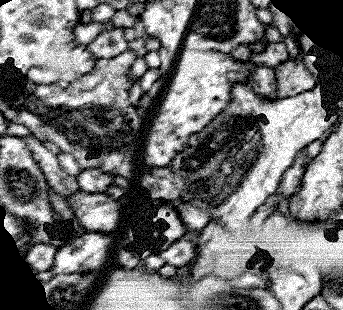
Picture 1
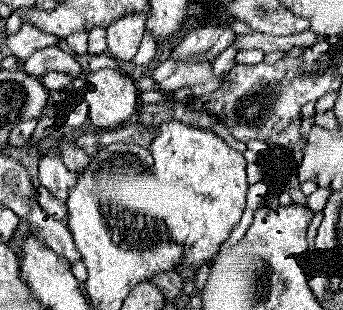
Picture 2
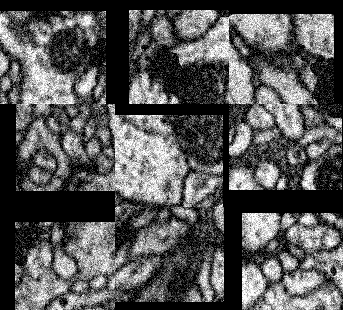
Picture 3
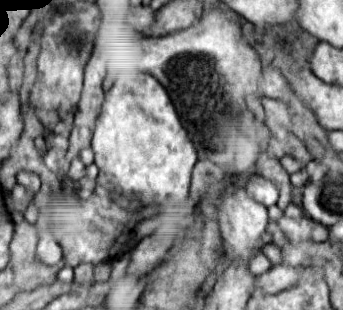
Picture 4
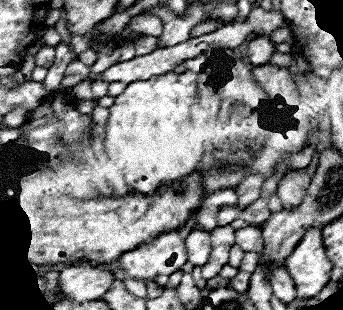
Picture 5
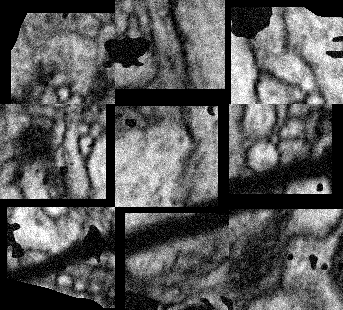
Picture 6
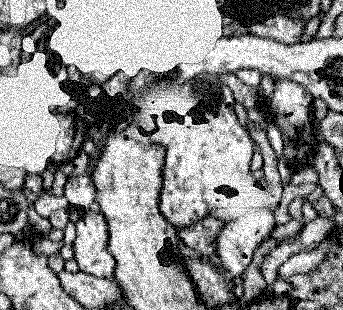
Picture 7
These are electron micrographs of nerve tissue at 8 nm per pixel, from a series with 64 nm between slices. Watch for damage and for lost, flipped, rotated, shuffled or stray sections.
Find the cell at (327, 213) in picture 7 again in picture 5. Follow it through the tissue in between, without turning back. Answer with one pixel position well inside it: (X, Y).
(45, 58)

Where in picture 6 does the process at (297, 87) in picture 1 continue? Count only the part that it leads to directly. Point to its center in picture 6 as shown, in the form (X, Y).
(154, 257)

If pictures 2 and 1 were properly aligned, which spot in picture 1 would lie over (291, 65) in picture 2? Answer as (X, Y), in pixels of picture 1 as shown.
(42, 126)

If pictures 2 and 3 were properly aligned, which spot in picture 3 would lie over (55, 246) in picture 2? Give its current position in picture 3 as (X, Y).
(267, 65)

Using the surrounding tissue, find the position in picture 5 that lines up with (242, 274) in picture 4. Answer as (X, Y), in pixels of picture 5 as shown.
(118, 277)

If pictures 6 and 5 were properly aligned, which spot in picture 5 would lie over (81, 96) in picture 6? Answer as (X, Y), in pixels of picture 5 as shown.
(46, 90)

